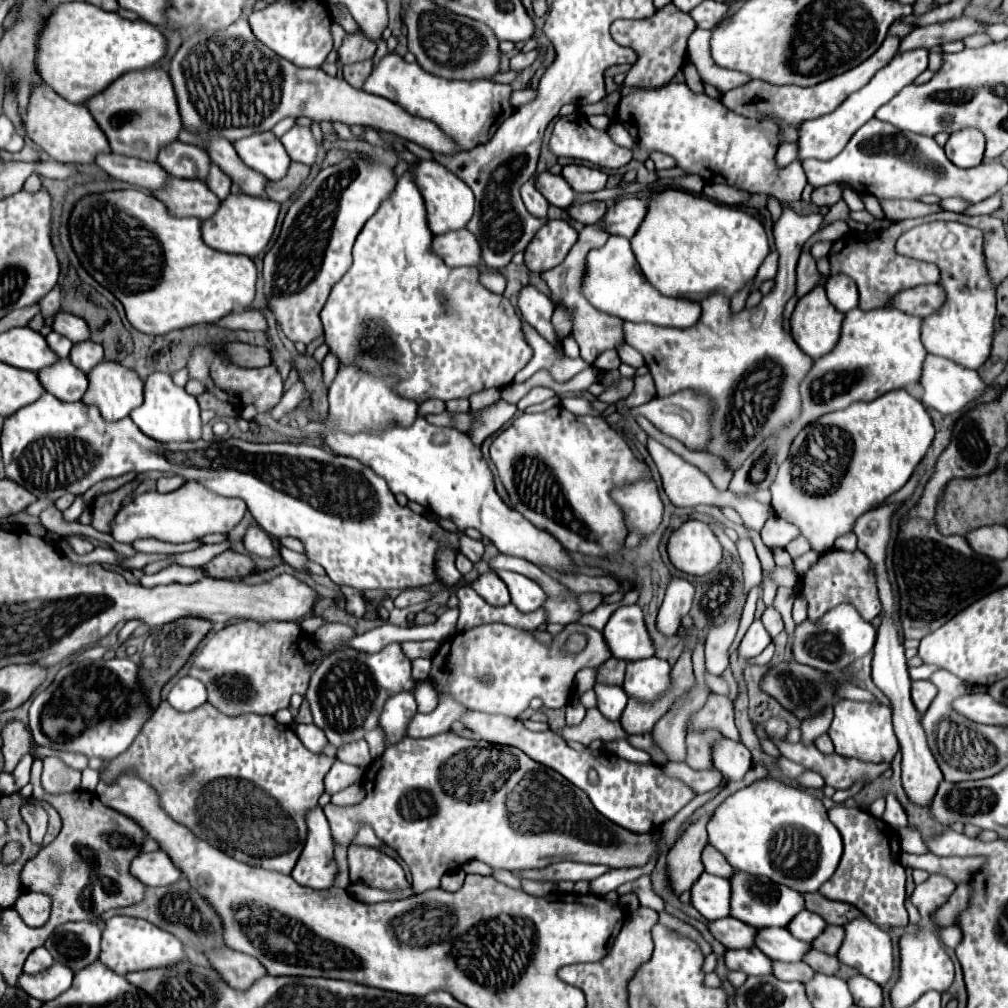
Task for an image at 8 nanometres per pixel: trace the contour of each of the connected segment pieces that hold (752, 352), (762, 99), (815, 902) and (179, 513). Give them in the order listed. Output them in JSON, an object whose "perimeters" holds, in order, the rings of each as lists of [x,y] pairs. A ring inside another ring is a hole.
{"perimeters":[[[[781,202],[781,206],[783,212],[773,226],[779,272],[773,292],[763,296],[757,308],[731,314],[725,298],[705,298],[701,302],[703,318],[693,328],[681,330],[623,322],[627,344],[643,354],[651,376],[659,376],[659,398],[681,390],[697,390],[711,400],[711,438],[705,452],[723,458],[731,470],[739,470],[763,440],[777,436],[799,418],[799,384],[813,368],[813,358],[783,328],[783,310],[795,292],[795,268],[801,246],[817,230],[813,230],[813,214],[799,216],[789,204]]],[[[887,36],[885,42],[881,44],[881,48],[871,58],[867,58],[861,66],[855,66],[853,70],[849,70],[849,72],[845,72],[845,74],[841,74],[837,78],[825,80],[825,82],[821,82],[817,86],[811,86],[811,88],[775,86],[775,84],[769,84],[769,82],[763,82],[763,80],[751,80],[747,84],[739,86],[739,88],[733,88],[733,90],[725,92],[721,102],[731,112],[741,114],[745,118],[755,118],[755,120],[769,118],[769,120],[773,120],[777,124],[777,128],[779,128],[779,134],[781,134],[783,142],[797,142],[797,130],[799,130],[801,122],[825,116],[827,112],[833,112],[851,92],[855,92],[863,84],[867,84],[869,78],[873,78],[873,74],[895,56],[899,42],[901,40],[897,36]]],[[[819,892],[805,894],[805,906],[807,906],[807,910],[821,914],[829,924],[837,924],[837,926],[845,926],[847,922],[863,916],[855,906],[821,898]]],[[[185,482],[181,488],[161,494],[161,492],[145,492],[137,496],[133,502],[121,506],[117,516],[111,522],[111,536],[117,542],[133,544],[141,538],[155,538],[161,542],[181,544],[199,540],[207,534],[225,534],[233,526],[239,524],[247,506],[239,498],[225,498],[217,494],[209,494],[199,482]]]]}

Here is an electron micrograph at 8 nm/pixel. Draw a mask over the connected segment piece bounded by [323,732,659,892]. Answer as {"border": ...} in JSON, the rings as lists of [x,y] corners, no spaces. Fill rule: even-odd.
{"border":[[[453,732],[419,740],[403,738],[401,742],[391,744],[379,762],[377,774],[375,764],[367,768],[363,786],[367,792],[363,802],[354,806],[327,804],[323,808],[331,824],[334,842],[349,847],[363,822],[369,824],[377,838],[395,848],[407,862],[413,874],[413,888],[417,892],[439,888],[437,880],[467,860],[481,860],[493,870],[525,870],[545,866],[547,858],[571,856],[571,860],[577,862],[605,864],[609,868],[633,868],[645,866],[651,856],[659,854],[659,846],[649,832],[635,834],[615,826],[591,808],[583,790],[577,790],[577,786],[565,780],[559,772],[535,762],[519,748],[499,746],[485,740],[467,740]]]}

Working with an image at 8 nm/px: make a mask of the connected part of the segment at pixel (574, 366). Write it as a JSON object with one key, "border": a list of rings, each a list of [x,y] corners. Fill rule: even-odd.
{"border":[[[523,320],[523,336],[533,348],[533,358],[523,370],[519,370],[515,382],[525,382],[537,370],[547,370],[555,382],[563,384],[571,380],[577,372],[587,368],[587,362],[583,362],[581,358],[567,358],[565,354],[555,350],[555,346],[551,346],[527,320]]]}

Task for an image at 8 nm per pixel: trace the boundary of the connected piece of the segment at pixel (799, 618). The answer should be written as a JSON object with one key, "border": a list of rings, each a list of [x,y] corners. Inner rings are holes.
{"border":[[[801,594],[795,596],[795,604],[793,604],[793,620],[795,624],[801,624],[807,620],[807,606],[805,606],[805,600],[801,598]]]}

